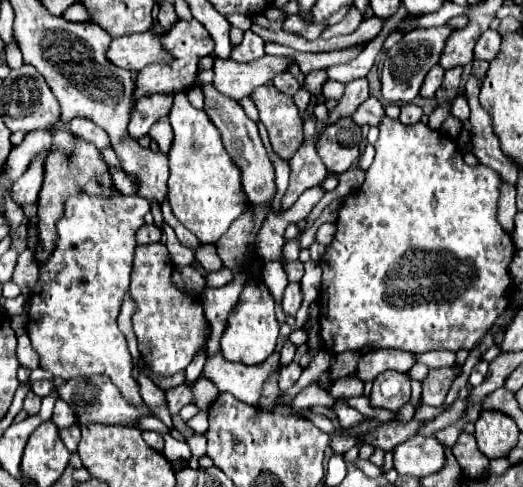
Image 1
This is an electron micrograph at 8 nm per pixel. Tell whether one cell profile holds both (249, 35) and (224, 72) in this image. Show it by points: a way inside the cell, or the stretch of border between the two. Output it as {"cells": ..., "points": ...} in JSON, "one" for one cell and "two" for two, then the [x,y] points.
{"cells":"two","points":[[229,57],[231,60],[235,60],[236,62],[242,62],[243,64],[246,64],[247,62],[258,60],[259,58],[265,56],[266,54]]}

